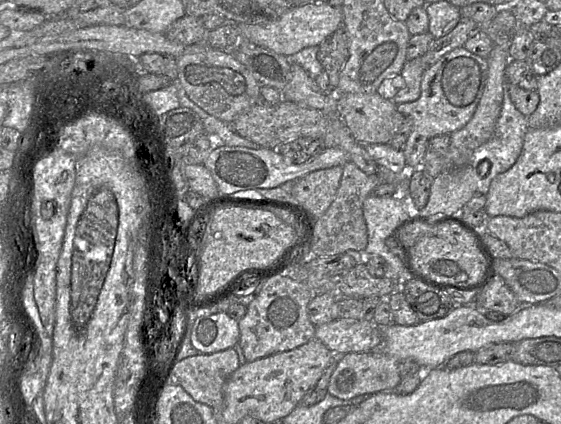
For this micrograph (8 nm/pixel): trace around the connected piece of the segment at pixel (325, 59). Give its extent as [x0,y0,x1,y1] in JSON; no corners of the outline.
[317,26,349,71]

